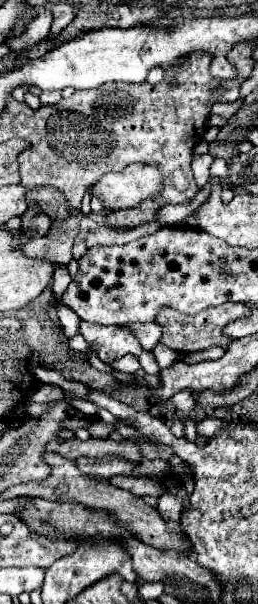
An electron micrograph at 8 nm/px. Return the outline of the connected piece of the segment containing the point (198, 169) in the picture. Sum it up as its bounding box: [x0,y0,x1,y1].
[191,153,213,189]

